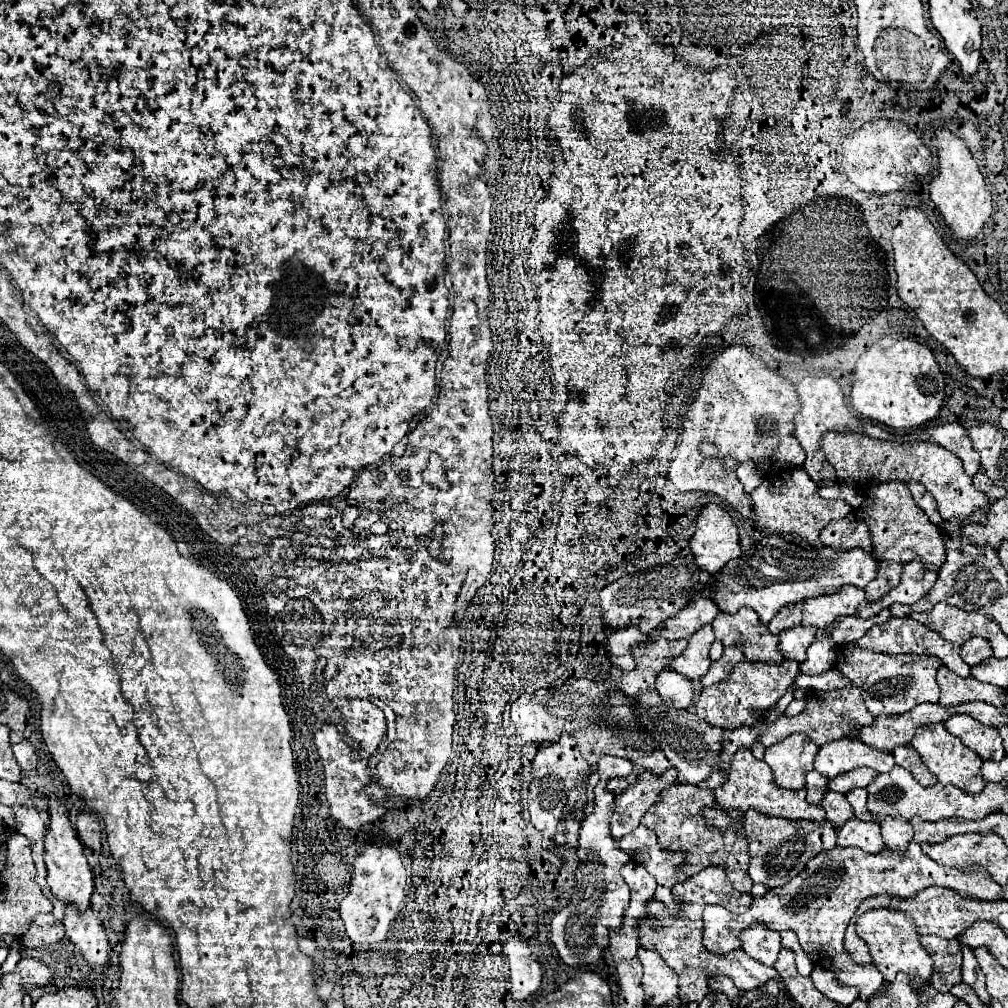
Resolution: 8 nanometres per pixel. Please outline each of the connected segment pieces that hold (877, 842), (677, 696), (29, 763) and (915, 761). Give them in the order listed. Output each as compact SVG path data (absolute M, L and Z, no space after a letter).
M853 816L843 824L843 828L837 830L837 846L861 848L869 854L881 852L885 844L879 830L881 828L875 822L861 822L857 816Z
M675 670L657 676L657 690L669 708L689 708L695 696L693 682Z
M21 740L19 744L13 744L11 750L13 750L15 758L17 758L17 764L19 764L25 772L29 772L29 770L33 770L33 768L37 766L37 754L35 754L33 746L31 746L27 740Z
M907 744L907 746L897 746L897 748L893 750L893 756L895 756L895 762L897 762L901 768L909 770L909 772L913 774L913 778L915 778L921 786L933 786L933 784L937 784L937 776L929 772L929 768L923 764L919 752L917 752L911 744Z

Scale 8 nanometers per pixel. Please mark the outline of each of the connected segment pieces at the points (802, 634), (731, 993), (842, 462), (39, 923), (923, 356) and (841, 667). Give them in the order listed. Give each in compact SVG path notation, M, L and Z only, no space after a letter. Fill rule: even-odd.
M795 626L793 630L787 630L779 636L777 648L783 654L783 658L805 662L807 658L805 652L815 642L815 638L817 638L817 630L813 630L811 626Z
M711 976L709 980L707 980L707 984L709 984L709 988L711 990L717 990L717 992L723 992L729 1000L733 1000L733 998L740 997L741 992L733 986L733 982L727 978L727 976Z
M827 432L821 438L821 448L833 464L837 472L837 482L843 485L861 488L866 491L877 484L891 482L891 480L917 480L921 482L935 498L939 498L941 516L945 520L951 518L969 518L975 510L989 506L989 496L979 492L973 486L969 474L965 474L961 460L931 442L913 442L913 444L897 444L887 440L875 440L865 434L839 434ZM869 478L869 480L868 480Z
M37 914L37 918L23 934L23 946L25 948L51 946L59 942L63 936L65 936L65 930L61 920L57 920L53 914Z
M891 336L875 342L857 362L853 372L851 404L871 420L889 428L917 428L933 420L945 398L945 378L931 350L915 340L895 340Z
M845 644L837 650L835 668L845 674L857 688L863 690L863 702L873 716L879 714L903 714L917 704L937 702L939 686L935 682L935 674L941 666L937 656L919 656L919 654L881 654L873 650L865 650L853 644Z

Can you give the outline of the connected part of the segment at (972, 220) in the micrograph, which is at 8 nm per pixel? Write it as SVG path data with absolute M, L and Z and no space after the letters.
M937 128L931 140L933 140L933 146L937 146L937 158L939 158L937 176L931 180L931 200L943 214L947 226L959 238L977 236L993 212L991 192L977 168L977 162L973 160L965 142L945 128Z

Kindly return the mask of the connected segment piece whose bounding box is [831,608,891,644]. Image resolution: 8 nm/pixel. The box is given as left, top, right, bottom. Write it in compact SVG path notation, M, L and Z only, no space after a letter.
M887 608L881 610L877 616L867 618L867 620L863 620L863 618L853 618L853 616L845 616L845 618L841 618L841 622L833 628L831 638L833 638L835 644L855 642L855 640L859 640L861 636L865 636L865 632L867 632L871 626L887 622L889 616L891 616L891 612L889 612Z

